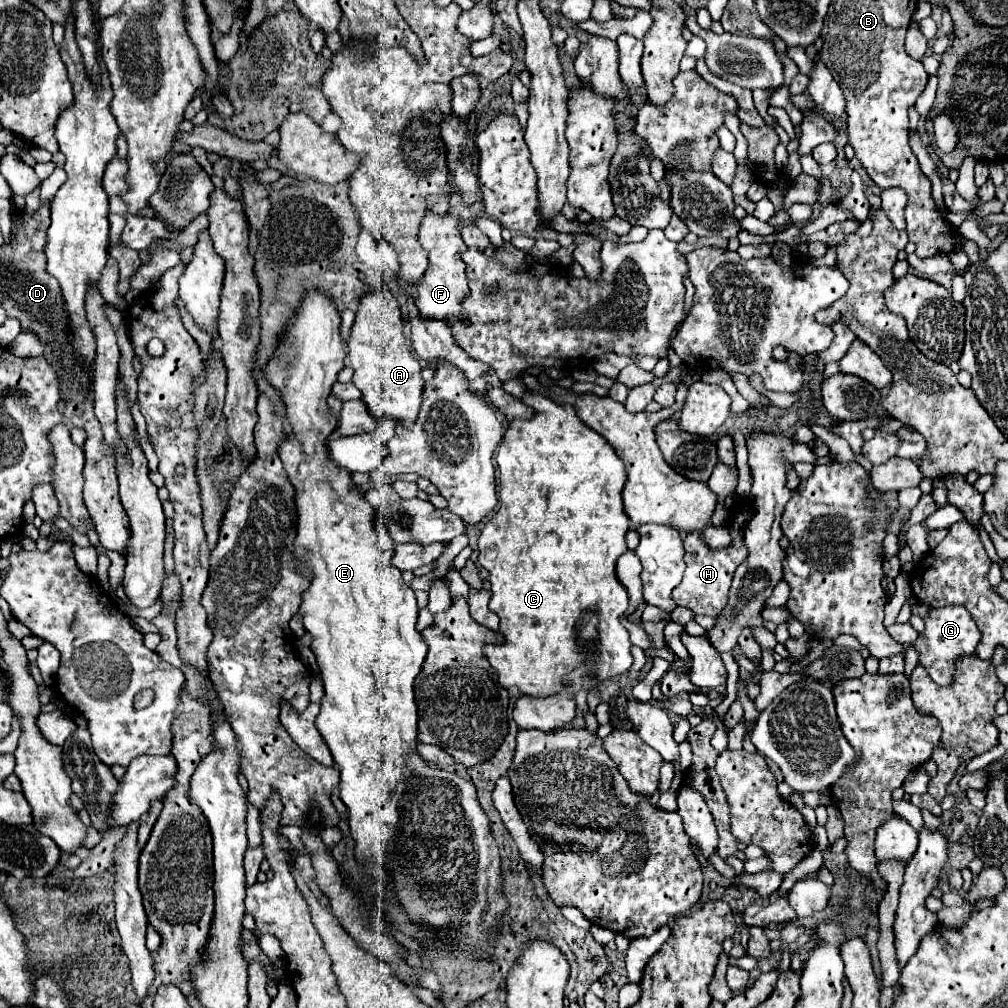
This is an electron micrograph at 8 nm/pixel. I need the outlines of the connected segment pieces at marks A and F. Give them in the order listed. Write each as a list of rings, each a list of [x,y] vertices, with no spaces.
[[[389,289],[365,293],[359,299],[355,323],[347,341],[349,365],[355,369],[353,383],[363,393],[363,401],[377,419],[393,419],[411,425],[421,407],[423,379],[421,365],[413,357],[403,335],[399,303]]]
[[[427,211],[421,227],[419,227],[419,241],[429,253],[429,267],[423,275],[423,279],[417,285],[417,307],[423,317],[433,319],[445,319],[449,315],[461,313],[461,297],[467,293],[467,281],[465,281],[465,263],[461,261],[461,253],[465,251],[465,243],[461,239],[461,217],[453,213],[437,215],[433,211]]]

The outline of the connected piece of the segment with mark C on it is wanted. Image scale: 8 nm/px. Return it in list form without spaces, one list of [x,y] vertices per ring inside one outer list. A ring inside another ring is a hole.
[[[534,390],[525,391],[522,400],[525,401],[526,405],[535,409],[537,413],[531,419],[513,419],[509,423],[507,433],[503,435],[503,441],[501,441],[499,453],[497,453],[499,487],[501,487],[499,489],[499,501],[501,501],[501,505],[497,509],[497,515],[485,525],[485,529],[479,537],[479,565],[485,567],[491,575],[489,581],[491,581],[493,597],[491,597],[489,609],[499,615],[499,619],[501,619],[499,631],[505,635],[505,643],[499,645],[499,647],[485,647],[485,655],[491,663],[491,667],[497,671],[499,681],[505,689],[517,687],[517,691],[521,695],[547,697],[547,695],[553,695],[559,689],[563,689],[563,681],[571,681],[569,695],[573,697],[583,687],[591,689],[591,687],[601,685],[603,679],[625,673],[633,663],[633,657],[629,653],[629,647],[631,647],[629,633],[621,625],[621,617],[623,617],[625,609],[629,607],[629,595],[625,593],[625,589],[619,585],[619,581],[615,577],[615,561],[617,561],[619,555],[623,555],[627,551],[625,533],[629,531],[629,519],[625,517],[623,497],[621,497],[625,481],[627,481],[627,473],[625,473],[623,461],[619,461],[613,447],[577,417],[575,407],[559,405],[551,398],[540,394]]]

